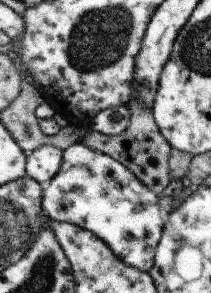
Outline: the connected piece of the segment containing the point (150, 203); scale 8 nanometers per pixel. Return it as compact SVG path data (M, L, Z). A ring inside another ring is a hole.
M75 143L64 151L61 169L44 185L42 194L42 213L50 221L75 224L103 240L127 266L141 272L151 270L165 215L159 208L159 196L121 162Z

